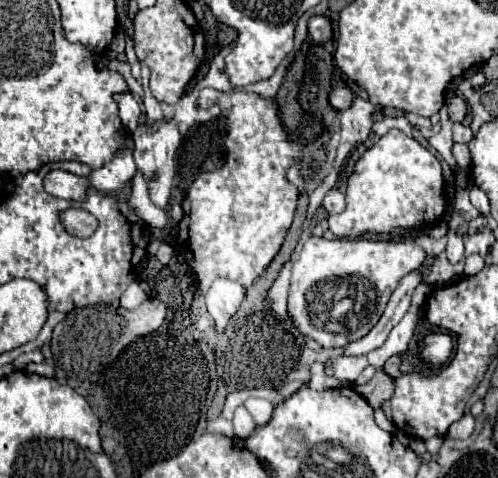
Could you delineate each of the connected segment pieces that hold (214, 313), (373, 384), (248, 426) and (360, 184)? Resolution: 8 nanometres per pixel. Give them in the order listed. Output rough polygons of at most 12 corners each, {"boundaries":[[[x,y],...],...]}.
{"boundaries":[[[216,279],[204,299],[224,329],[244,299],[244,287]],[[378,369],[354,389],[376,409],[392,397],[394,379]],[[246,407],[234,411],[234,433],[250,437],[256,423]],[[390,129],[356,161],[336,237],[444,217],[440,161]]]}

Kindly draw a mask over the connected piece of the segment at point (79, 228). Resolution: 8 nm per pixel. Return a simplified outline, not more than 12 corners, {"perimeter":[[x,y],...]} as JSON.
{"perimeter":[[84,209],[62,213],[66,231],[90,237],[98,227]]}

